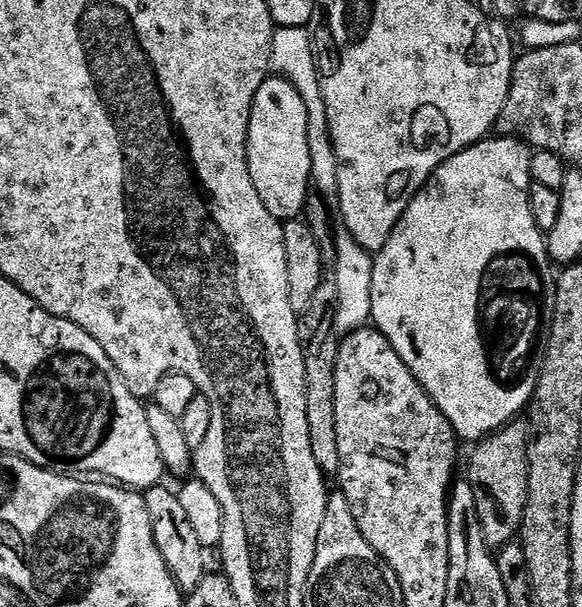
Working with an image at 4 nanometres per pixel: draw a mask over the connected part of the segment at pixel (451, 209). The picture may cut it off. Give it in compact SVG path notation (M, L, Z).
M485 138L470 145L469 148L463 148L461 152L453 152L449 160L442 162L432 172L432 177L424 183L424 187L409 200L406 210L402 214L400 221L394 226L386 246L382 246L382 250L375 253L372 261L371 323L377 332L381 332L387 338L390 346L398 354L398 358L410 370L410 374L424 387L428 397L435 402L438 410L450 422L450 426L455 430L457 437L461 441L472 440L471 442L479 442L485 436L490 436L493 432L498 431L499 428L503 428L505 424L513 423L519 417L516 415L520 411L521 415L532 402L532 396L528 392L528 380L522 385L521 389L517 390L501 390L496 384L493 384L492 380L489 380L486 365L484 364L484 356L480 356L480 344L476 340L476 327L474 327L476 324L476 284L480 282L480 268L484 268L484 264L488 264L488 256L492 256L492 252L504 252L504 248L528 248L528 215L530 214L528 192L533 185L532 175L528 171L530 170L530 158L532 157L533 149L519 138L492 139Z

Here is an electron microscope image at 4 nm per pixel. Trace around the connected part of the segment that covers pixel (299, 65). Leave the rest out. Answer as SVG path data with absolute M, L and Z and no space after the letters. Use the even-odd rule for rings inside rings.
M276 28L272 34L271 71L283 80L290 81L306 106L306 134L310 142L312 184L317 193L326 201L332 202L338 197L338 164L328 129L326 102L322 98L320 85L322 72L318 67L318 60L316 64L316 56L312 53L312 48L314 49L314 40L308 28Z

